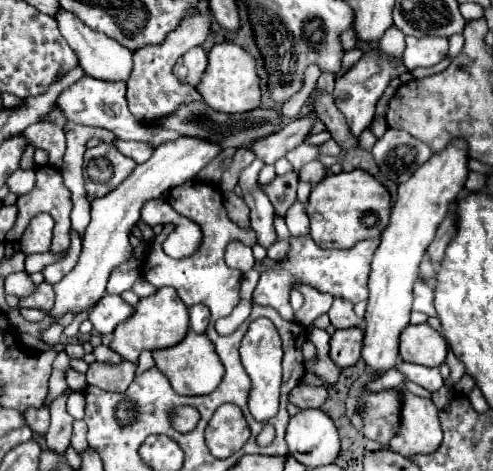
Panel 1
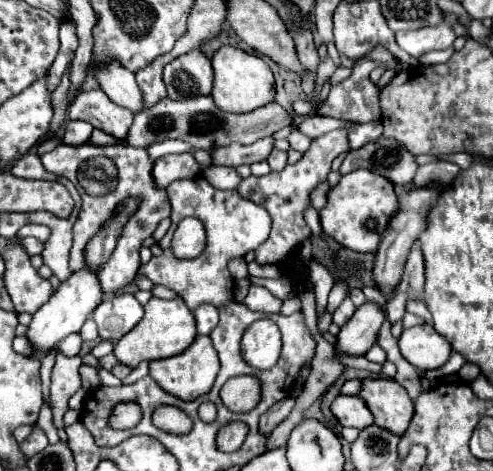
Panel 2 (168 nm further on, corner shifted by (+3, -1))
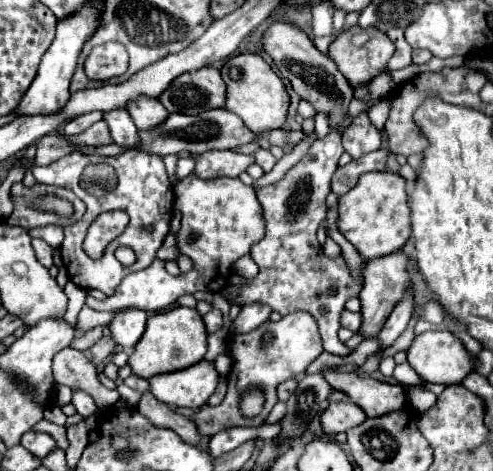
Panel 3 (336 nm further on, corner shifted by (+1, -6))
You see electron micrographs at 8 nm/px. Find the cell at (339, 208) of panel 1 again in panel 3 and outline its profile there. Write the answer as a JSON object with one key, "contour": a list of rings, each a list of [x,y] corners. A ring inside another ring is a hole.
{"contour":[[[393,172],[363,174],[353,190],[339,198],[339,230],[365,260],[401,250],[411,238],[411,210],[407,204],[407,182]]]}

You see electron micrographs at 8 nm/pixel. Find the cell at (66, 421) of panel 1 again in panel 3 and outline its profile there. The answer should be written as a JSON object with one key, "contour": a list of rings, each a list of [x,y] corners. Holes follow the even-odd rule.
{"contour":[[[63,348],[53,358],[53,376],[57,384],[85,390],[93,398],[101,398],[101,406],[111,406],[119,400],[117,390],[109,390],[99,382],[95,366],[85,362],[85,354],[73,348]]]}

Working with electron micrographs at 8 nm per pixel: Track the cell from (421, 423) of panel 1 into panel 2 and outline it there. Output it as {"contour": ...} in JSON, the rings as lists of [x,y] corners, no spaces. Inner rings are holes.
{"contour":[[[381,377],[381,379],[365,379],[359,397],[369,405],[375,415],[375,425],[403,437],[413,415],[415,403],[397,381]]]}

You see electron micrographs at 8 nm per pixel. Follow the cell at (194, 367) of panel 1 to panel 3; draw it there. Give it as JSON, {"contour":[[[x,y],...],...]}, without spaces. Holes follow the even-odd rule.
{"contour":[[[197,362],[181,372],[169,372],[153,376],[151,392],[159,402],[169,406],[187,406],[197,408],[207,402],[207,398],[215,392],[219,374],[211,362]]]}

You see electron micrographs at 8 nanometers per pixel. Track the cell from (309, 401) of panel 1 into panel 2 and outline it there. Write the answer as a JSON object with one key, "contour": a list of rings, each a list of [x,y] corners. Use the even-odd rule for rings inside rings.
{"contour":[[[285,397],[283,401],[279,401],[279,403],[275,403],[263,417],[261,417],[261,423],[259,423],[259,431],[261,433],[271,433],[287,415],[289,415],[289,411],[293,409],[293,405],[295,405],[295,397]]]}

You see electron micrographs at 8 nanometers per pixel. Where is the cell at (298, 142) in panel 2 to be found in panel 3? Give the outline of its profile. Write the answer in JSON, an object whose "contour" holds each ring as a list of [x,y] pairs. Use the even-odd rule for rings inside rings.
{"contour":[[[283,128],[271,130],[269,136],[267,136],[269,144],[273,144],[273,146],[285,146],[287,142],[297,144],[301,138],[303,138],[303,132],[301,132],[301,130],[297,130],[297,132],[291,132],[291,130],[289,130],[289,132],[287,132],[287,130],[283,130]]]}

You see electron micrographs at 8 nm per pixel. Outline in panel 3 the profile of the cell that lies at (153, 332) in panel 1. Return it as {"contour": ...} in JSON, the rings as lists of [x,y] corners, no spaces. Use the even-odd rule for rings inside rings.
{"contour":[[[177,306],[169,312],[157,312],[147,318],[147,330],[141,342],[133,348],[133,354],[129,356],[129,366],[133,368],[133,374],[149,380],[157,374],[189,368],[199,360],[203,360],[205,352],[207,352],[207,330],[201,314],[197,310]]]}

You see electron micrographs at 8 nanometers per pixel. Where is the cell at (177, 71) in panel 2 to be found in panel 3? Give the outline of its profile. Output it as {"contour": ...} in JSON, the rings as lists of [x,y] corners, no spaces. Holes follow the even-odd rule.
{"contour":[[[205,66],[175,78],[159,100],[169,112],[195,116],[225,106],[225,82],[217,68]]]}

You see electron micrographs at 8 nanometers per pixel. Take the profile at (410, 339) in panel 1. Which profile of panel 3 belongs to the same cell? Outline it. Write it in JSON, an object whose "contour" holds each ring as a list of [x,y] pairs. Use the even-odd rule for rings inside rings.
{"contour":[[[435,330],[435,332],[425,332],[417,336],[407,350],[407,360],[423,382],[443,384],[443,386],[461,384],[463,378],[471,374],[477,364],[477,358],[471,356],[465,350],[465,346],[457,338],[453,338],[453,334],[449,334],[447,330]]]}

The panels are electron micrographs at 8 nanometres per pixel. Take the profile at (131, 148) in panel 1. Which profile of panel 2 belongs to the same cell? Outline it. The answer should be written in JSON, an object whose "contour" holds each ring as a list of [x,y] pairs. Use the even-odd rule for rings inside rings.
{"contour":[[[94,129],[91,134],[90,141],[94,145],[105,147],[117,145],[117,141],[121,141],[121,139],[117,139],[117,137],[111,137],[111,135],[107,135],[105,131],[100,129]]]}

